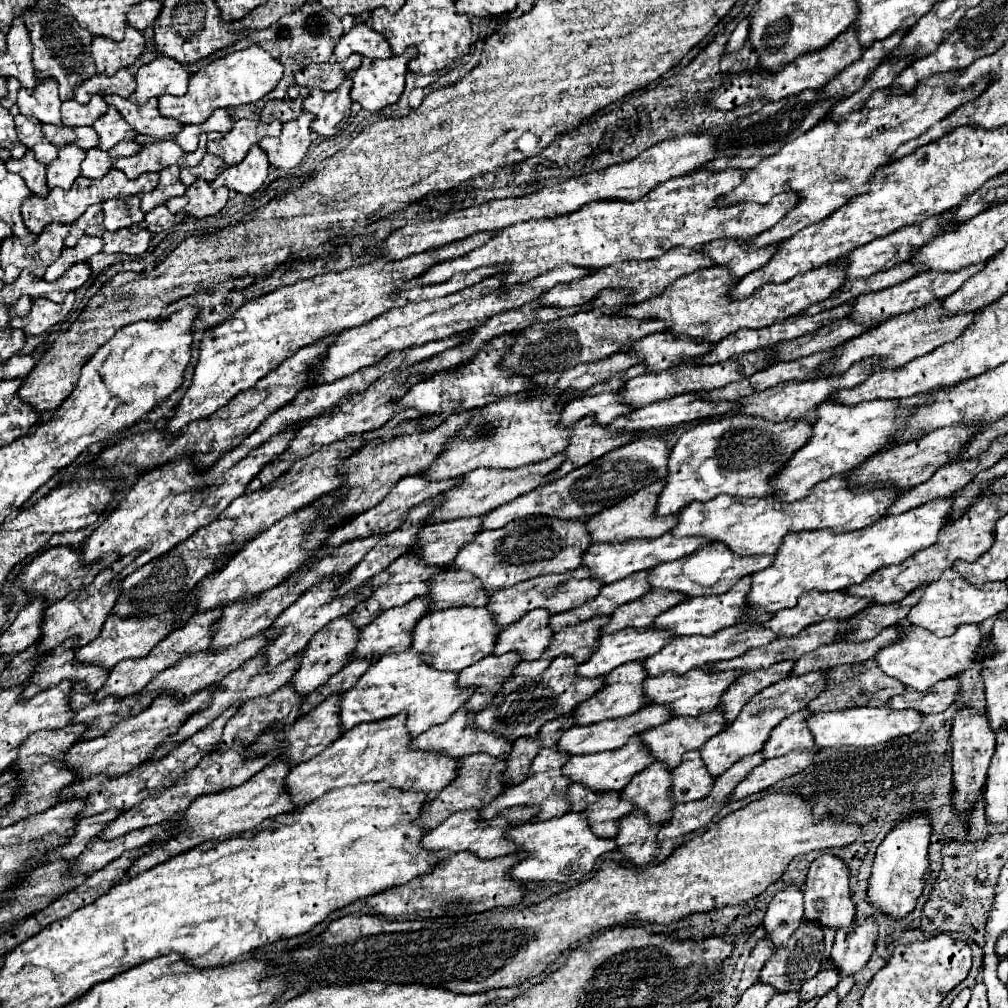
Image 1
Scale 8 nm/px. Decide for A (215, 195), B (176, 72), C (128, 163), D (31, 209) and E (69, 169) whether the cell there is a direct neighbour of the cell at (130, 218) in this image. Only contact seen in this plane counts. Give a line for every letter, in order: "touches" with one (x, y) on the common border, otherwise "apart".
A: apart
B: apart
C: apart
D: touches (120, 197)
E: apart

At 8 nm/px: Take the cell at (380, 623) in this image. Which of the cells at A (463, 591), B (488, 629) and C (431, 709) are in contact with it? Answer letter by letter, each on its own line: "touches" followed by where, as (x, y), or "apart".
A: touches (428, 603)
B: touches (415, 626)
C: touches (395, 652)

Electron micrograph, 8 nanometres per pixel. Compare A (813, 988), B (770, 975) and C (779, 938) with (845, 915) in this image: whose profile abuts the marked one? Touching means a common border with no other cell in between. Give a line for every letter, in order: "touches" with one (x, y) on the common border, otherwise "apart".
A: apart
B: touches (814, 922)
C: touches (803, 903)

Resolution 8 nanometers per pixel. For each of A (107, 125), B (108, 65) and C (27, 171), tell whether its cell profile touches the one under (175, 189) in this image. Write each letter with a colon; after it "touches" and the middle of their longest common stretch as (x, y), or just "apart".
A: apart
B: apart
C: apart

